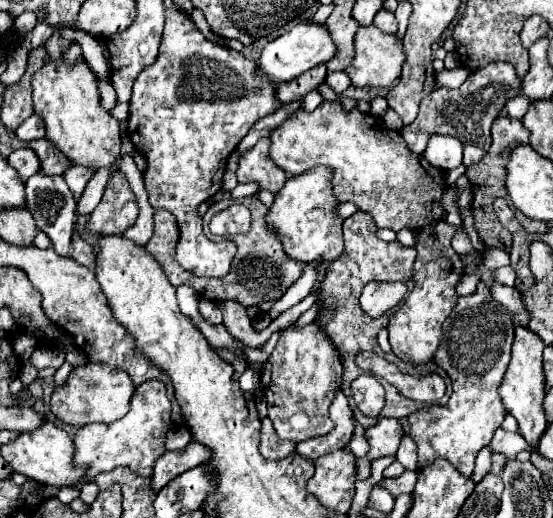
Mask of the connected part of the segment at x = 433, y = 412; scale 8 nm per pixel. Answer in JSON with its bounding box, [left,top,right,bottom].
[408,282,512,478]

